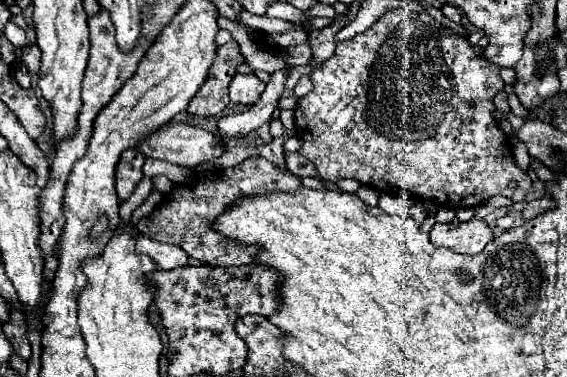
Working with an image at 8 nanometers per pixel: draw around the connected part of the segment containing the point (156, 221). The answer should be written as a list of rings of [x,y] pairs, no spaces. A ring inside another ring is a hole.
[[[250,156],[246,158],[242,164],[226,168],[226,170],[212,170],[212,172],[192,172],[184,182],[174,184],[172,190],[168,194],[164,194],[162,204],[148,216],[144,216],[138,224],[140,234],[150,236],[158,242],[166,242],[166,244],[176,244],[180,248],[184,248],[188,252],[188,256],[202,260],[210,266],[242,266],[242,264],[252,264],[256,262],[256,254],[260,252],[258,244],[240,244],[232,238],[222,238],[222,234],[218,234],[216,230],[212,230],[216,218],[220,214],[224,214],[230,206],[236,204],[236,200],[246,198],[246,196],[258,196],[258,194],[270,194],[270,192],[290,192],[296,194],[298,190],[302,190],[302,180],[292,174],[290,170],[282,170],[280,166],[268,162],[262,156]]]

